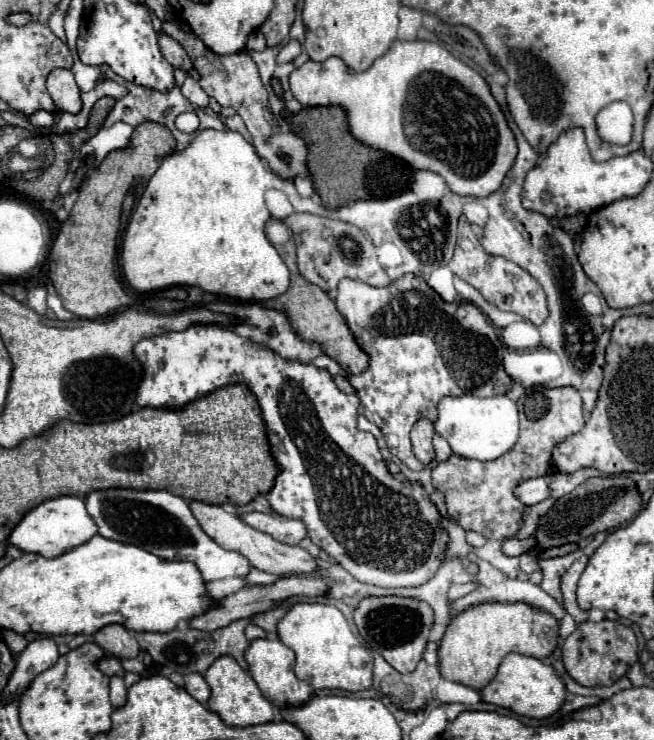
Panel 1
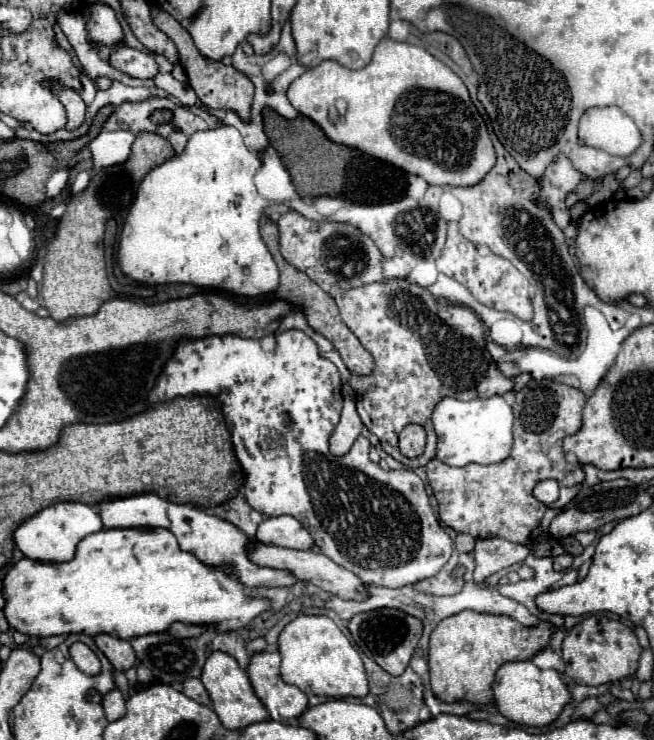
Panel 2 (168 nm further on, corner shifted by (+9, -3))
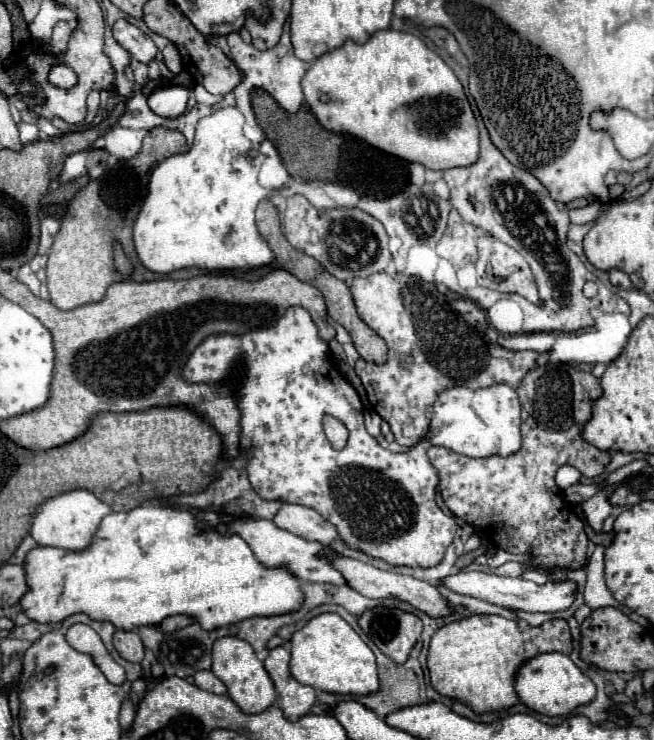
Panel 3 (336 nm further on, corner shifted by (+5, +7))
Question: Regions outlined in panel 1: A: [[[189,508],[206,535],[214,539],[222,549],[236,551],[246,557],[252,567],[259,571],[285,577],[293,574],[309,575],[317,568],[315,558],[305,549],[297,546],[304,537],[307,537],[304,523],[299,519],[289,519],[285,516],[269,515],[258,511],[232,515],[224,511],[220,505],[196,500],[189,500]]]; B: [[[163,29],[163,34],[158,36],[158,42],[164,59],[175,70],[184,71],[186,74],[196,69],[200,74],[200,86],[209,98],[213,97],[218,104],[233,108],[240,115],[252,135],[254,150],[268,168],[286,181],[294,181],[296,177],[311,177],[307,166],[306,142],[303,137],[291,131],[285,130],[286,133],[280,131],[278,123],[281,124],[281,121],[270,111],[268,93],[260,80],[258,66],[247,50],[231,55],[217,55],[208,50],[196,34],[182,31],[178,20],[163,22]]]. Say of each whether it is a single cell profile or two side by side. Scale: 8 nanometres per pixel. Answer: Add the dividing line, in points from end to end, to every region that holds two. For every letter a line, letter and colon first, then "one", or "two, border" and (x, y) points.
A: two, border (237, 515), (253, 528), (269, 534), (276, 540), (296, 545)
B: two, border (163, 34), (171, 36), (184, 49), (193, 68)

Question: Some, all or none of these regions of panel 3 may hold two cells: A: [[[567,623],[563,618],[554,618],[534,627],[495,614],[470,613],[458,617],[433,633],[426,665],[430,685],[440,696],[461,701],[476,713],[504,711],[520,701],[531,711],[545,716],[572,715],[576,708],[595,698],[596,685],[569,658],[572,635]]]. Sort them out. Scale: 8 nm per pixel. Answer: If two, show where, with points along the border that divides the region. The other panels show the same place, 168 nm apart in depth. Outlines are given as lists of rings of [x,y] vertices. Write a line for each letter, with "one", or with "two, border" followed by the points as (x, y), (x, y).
A: two, border (568, 655), (551, 651), (529, 657), (516, 670), (513, 677), (514, 692), (519, 700)

